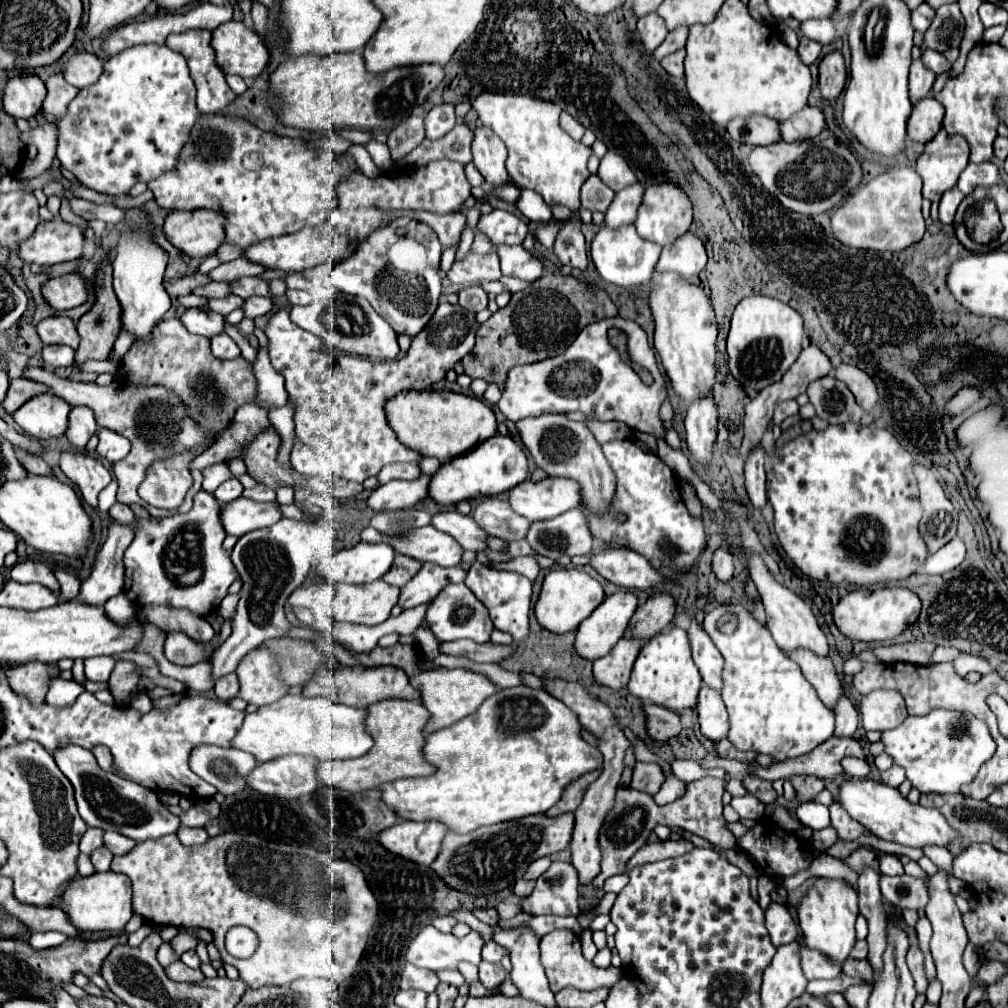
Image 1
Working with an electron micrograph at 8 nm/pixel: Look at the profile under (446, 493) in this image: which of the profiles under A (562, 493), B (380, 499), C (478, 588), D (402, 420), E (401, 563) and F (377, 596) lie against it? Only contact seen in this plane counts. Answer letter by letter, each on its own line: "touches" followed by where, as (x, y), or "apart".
A: touches (516, 484)
B: touches (429, 485)
C: apart
D: touches (469, 450)
E: apart
F: apart

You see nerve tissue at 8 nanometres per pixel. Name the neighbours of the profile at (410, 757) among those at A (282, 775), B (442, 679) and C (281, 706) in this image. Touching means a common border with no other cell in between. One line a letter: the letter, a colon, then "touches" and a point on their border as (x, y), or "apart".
A: touches (317, 769)
B: touches (429, 717)
C: touches (362, 754)

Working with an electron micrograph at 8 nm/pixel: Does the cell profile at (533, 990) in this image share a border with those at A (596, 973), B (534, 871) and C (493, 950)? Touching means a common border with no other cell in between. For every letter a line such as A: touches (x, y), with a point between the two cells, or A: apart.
A: touches (544, 969)
B: apart
C: touches (501, 945)

